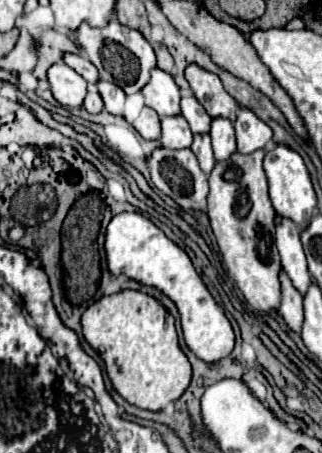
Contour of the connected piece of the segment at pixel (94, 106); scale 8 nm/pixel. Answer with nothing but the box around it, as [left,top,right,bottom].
[83,87,103,113]

